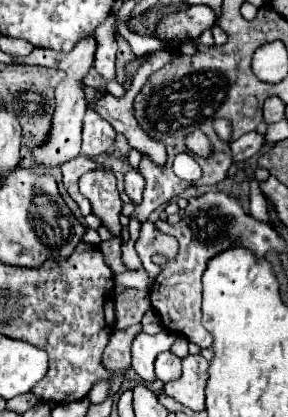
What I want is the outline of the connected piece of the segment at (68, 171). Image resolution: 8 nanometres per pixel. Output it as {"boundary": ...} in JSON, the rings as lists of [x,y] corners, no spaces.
{"boundary":[[[78,156],[78,158],[74,158],[74,160],[70,160],[70,162],[66,162],[66,164],[62,166],[64,186],[66,186],[68,194],[78,202],[78,206],[80,206],[80,210],[82,210],[84,216],[88,216],[88,214],[92,212],[92,208],[90,208],[90,202],[80,194],[80,190],[78,190],[78,180],[80,180],[82,174],[86,174],[86,172],[90,172],[90,170],[102,170],[102,164],[96,164],[96,162],[94,162],[92,158],[88,158],[88,156]]]}

